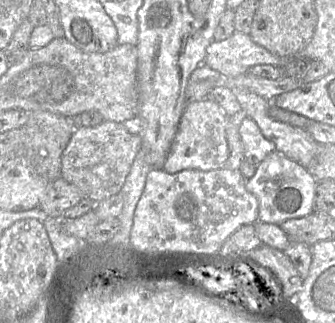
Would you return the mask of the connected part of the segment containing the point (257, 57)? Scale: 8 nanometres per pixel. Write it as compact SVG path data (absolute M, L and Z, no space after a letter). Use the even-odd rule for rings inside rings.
M234 32L222 41L213 40L206 48L204 64L231 79L248 73L252 66L267 64L284 67L290 58L281 58L256 44L248 34Z

